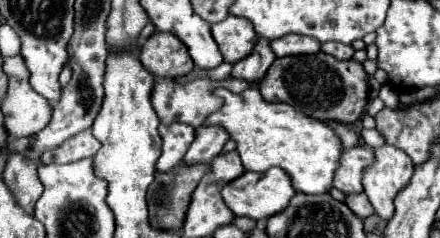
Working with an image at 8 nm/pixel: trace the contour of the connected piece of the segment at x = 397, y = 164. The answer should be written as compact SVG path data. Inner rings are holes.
M392 145L376 147L374 163L364 169L362 185L374 211L382 219L388 221L394 215L394 197L408 185L412 173L414 163L402 149L394 149Z

